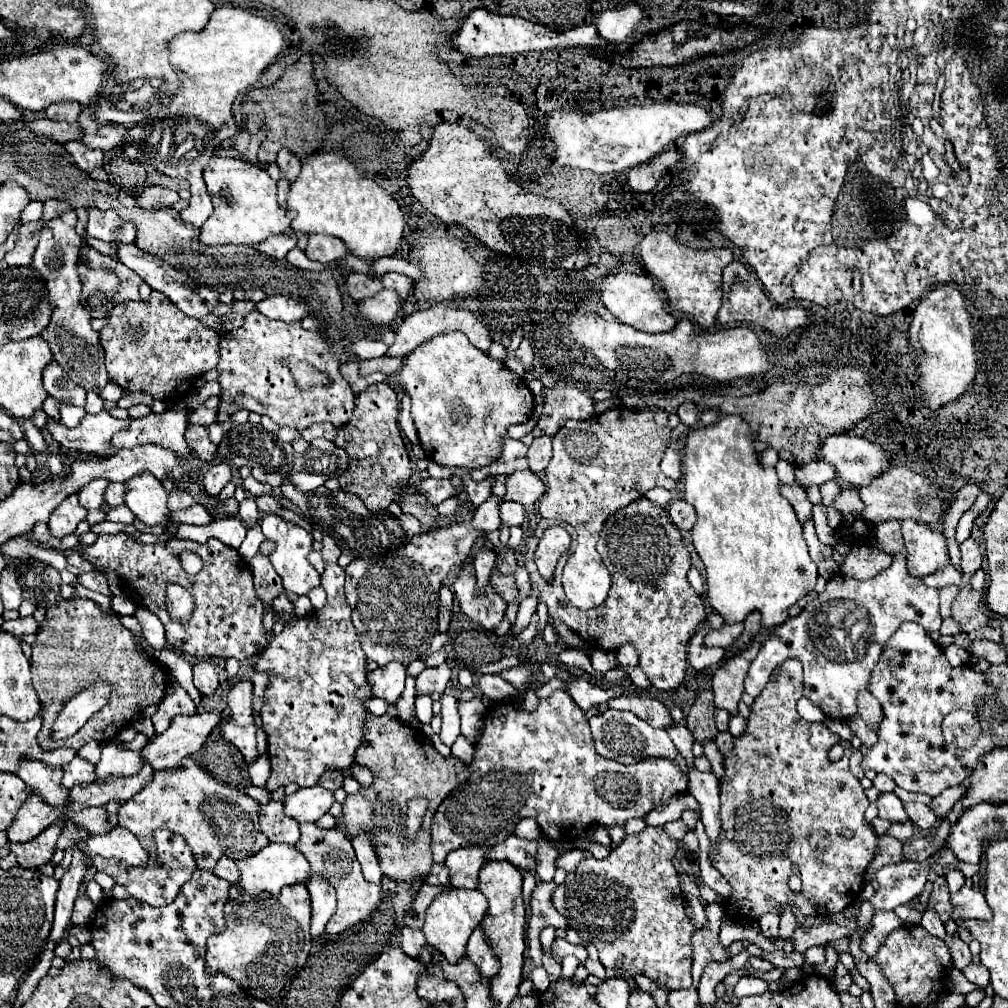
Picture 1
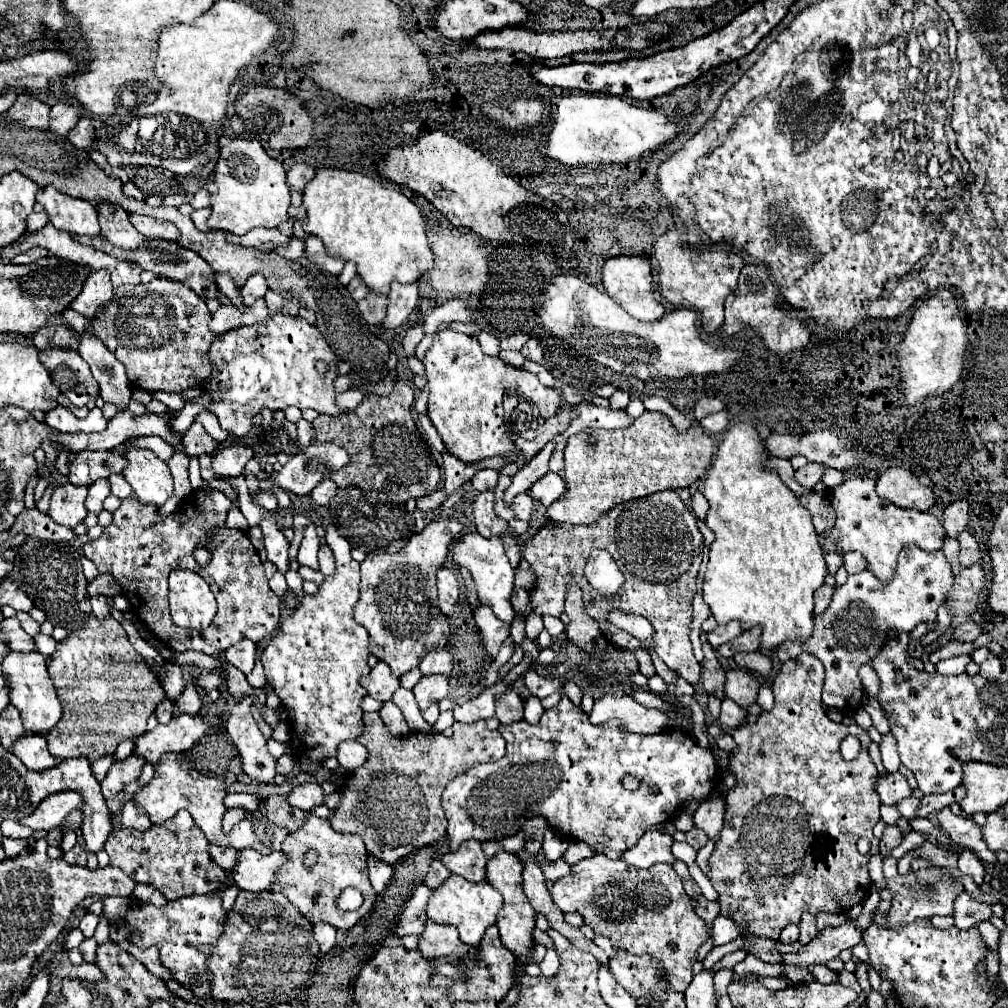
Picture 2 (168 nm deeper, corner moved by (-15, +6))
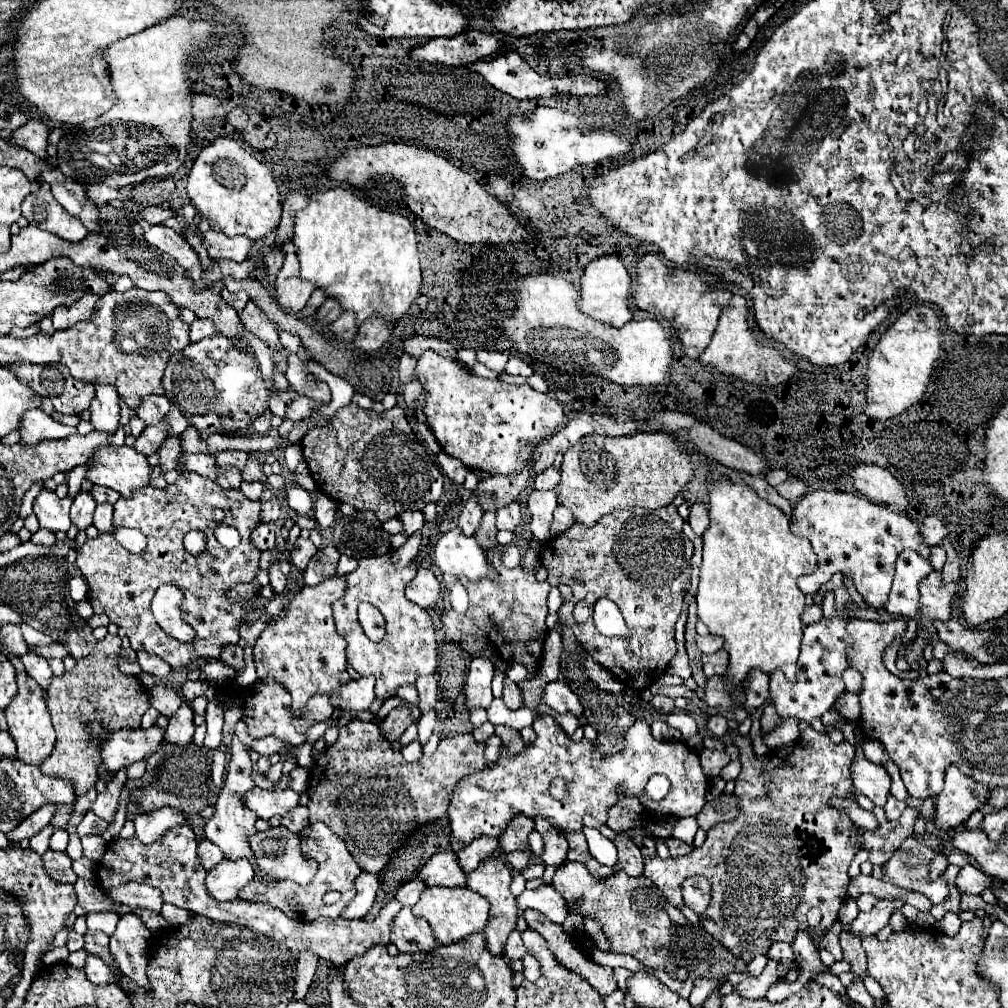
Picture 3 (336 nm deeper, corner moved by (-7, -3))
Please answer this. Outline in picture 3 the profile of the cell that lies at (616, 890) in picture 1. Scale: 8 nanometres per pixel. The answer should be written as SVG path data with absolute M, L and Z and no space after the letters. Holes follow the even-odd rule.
M565 862L557 868L555 876L553 876L553 882L551 886L565 898L565 902L573 902L575 898L581 896L581 902L577 902L577 908L571 908L573 914L579 914L579 916L593 916L595 920L599 920L599 924L603 926L603 934L611 940L611 952L619 952L619 954L631 954L635 958L639 958L645 966L649 968L655 968L655 970L665 970L667 974L675 974L675 964L671 962L671 952L667 948L669 944L669 938L671 934L675 932L673 930L673 922L669 920L667 912L665 912L665 898L663 898L663 892L653 886L653 882L645 876L637 876L637 878L631 878L627 876L625 872L617 872L613 876L609 876L607 880L595 880L587 868L581 864L581 862Z

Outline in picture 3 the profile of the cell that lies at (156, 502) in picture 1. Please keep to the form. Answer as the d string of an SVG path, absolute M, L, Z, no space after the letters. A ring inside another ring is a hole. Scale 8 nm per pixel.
M99 446L97 454L87 460L87 480L91 484L107 486L129 498L135 488L147 486L151 466L147 458L131 446Z

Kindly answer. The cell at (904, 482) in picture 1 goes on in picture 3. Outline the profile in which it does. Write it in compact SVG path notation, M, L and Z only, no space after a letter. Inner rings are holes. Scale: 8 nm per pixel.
M857 464L851 470L851 480L859 494L863 494L865 498L877 504L887 504L889 508L894 506L900 512L909 508L903 485L897 482L887 470L875 464Z

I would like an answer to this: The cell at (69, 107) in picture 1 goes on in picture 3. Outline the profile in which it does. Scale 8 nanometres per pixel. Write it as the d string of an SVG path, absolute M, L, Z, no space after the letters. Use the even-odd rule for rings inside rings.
M29 120L27 124L23 124L19 130L15 130L15 134L11 134L9 140L13 140L17 146L31 150L37 158L45 158L47 156L47 134L49 128L39 120Z

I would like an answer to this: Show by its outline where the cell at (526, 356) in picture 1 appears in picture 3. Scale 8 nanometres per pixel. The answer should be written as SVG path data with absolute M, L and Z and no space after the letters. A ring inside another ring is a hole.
M511 356L511 358L509 358L505 372L507 372L507 374L513 374L513 376L531 376L531 374L533 374L531 366L529 366L529 364L525 364L523 360L515 358L515 356Z

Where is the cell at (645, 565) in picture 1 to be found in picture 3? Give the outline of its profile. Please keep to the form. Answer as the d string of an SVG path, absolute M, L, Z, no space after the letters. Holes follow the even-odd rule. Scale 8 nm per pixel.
M669 504L657 510L643 510L643 508L617 510L613 514L603 516L595 526L589 526L589 528L583 524L575 524L565 534L547 540L541 548L539 560L543 568L547 568L551 584L562 582L573 588L573 600L559 608L559 620L567 622L573 628L577 640L589 650L589 654L593 656L597 664L607 668L627 688L641 692L651 686L647 684L647 678L651 682L663 676L669 660L675 656L673 632L681 612L683 598L691 584L691 556L693 556L693 542L683 534L683 518L679 516L677 508ZM601 596L611 598L619 606L629 628L629 638L609 638L609 636L603 636L595 628L595 624L589 624L589 620L583 624L573 620L575 602L585 601L590 611L593 611L595 602Z

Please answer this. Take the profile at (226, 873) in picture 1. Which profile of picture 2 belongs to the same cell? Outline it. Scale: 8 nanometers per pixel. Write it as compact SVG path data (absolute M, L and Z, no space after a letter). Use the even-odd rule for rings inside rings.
M211 845L211 847L209 847L209 853L211 853L213 861L215 861L219 867L223 867L225 871L231 871L231 869L237 865L237 857L239 857L239 851L237 851L237 849Z

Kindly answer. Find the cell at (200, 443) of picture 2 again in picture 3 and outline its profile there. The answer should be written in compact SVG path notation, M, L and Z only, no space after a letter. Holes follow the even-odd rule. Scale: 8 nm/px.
M169 436L163 440L163 446L157 450L159 454L159 468L161 470L175 470L179 466L179 456L181 456L181 446L177 436Z

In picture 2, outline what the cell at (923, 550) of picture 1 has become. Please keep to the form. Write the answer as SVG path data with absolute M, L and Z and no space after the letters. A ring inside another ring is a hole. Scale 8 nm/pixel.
M847 477L839 487L831 489L831 505L837 513L837 521L833 529L821 535L821 547L825 551L863 553L863 557L869 563L867 569L883 581L891 579L897 565L897 555L903 549L903 545L915 543L925 553L935 553L943 549L947 533L943 529L941 517L915 509L895 507L891 501L875 493L875 479L871 477Z

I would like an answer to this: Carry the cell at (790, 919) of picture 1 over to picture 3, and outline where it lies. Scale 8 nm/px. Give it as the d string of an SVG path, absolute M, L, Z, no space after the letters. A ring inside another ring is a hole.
M799 932L797 934L797 938L793 942L793 952L795 952L795 960L797 960L801 970L809 970L815 976L823 974L823 972L829 972L829 968L821 964L819 950L813 946L813 940L809 938L809 932Z

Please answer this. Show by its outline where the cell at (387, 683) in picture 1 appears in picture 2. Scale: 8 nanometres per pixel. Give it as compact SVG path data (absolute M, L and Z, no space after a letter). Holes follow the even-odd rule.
M379 661L379 663L371 669L371 673L361 679L361 685L369 691L371 697L375 697L375 699L379 699L379 701L391 701L393 693L399 689L401 683L399 683L399 679L391 673L389 665L383 663L383 661Z

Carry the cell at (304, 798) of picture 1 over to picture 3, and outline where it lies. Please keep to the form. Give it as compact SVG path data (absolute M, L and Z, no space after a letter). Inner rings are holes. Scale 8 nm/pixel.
M249 790L243 796L243 806L253 810L259 818L269 820L271 816L283 816L299 804L299 794L293 790Z

